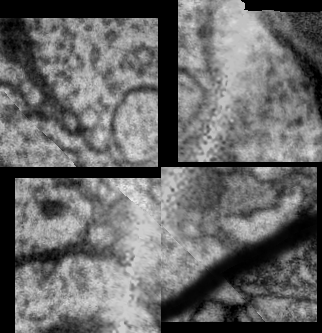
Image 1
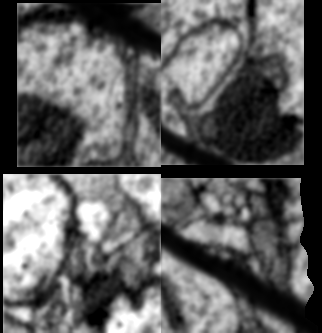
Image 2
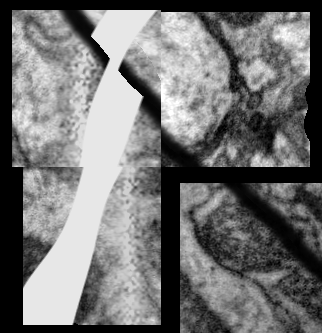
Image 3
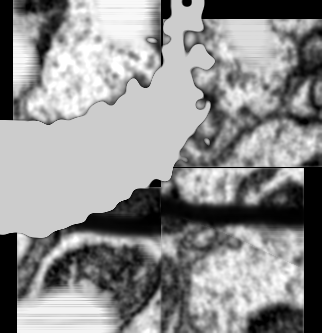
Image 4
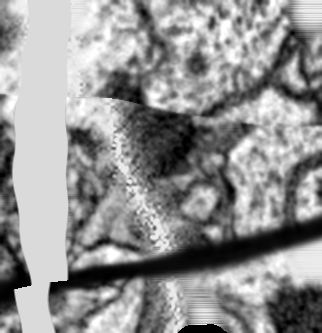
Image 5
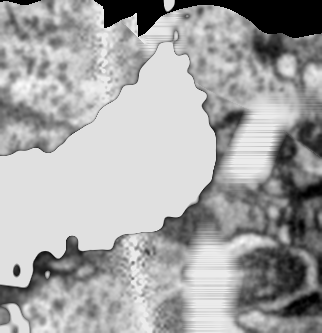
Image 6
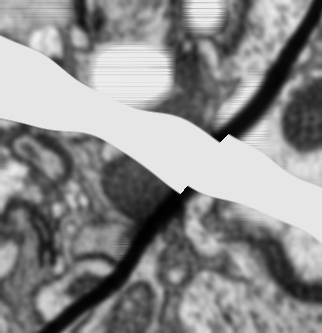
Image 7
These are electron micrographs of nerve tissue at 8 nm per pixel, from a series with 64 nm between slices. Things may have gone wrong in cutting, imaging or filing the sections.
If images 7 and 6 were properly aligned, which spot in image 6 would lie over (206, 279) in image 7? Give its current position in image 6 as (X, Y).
(111, 282)

